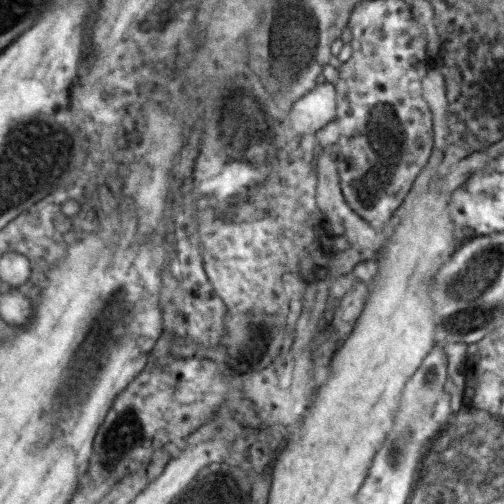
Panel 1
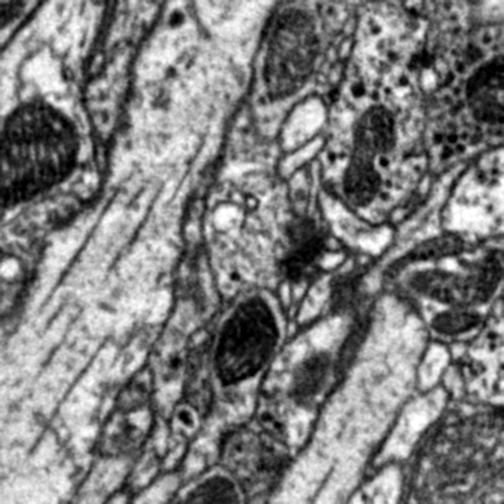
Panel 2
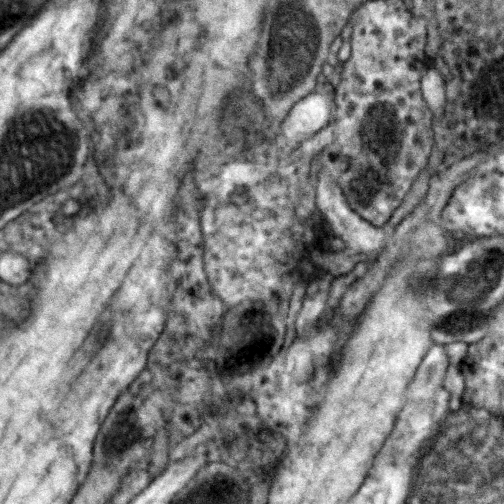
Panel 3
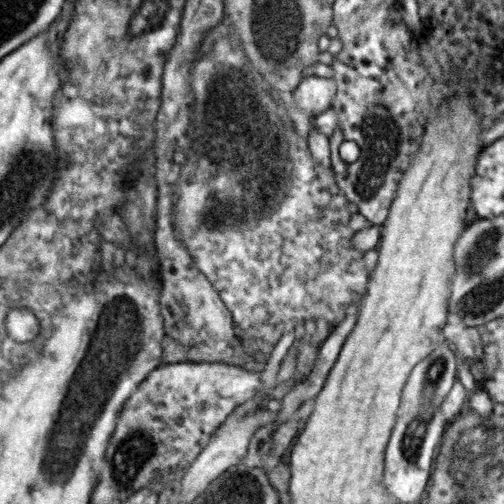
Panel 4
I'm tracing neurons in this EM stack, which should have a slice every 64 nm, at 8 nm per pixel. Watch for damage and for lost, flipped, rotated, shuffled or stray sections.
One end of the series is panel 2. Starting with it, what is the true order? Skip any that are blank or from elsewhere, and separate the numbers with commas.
2, 3, 1, 4

